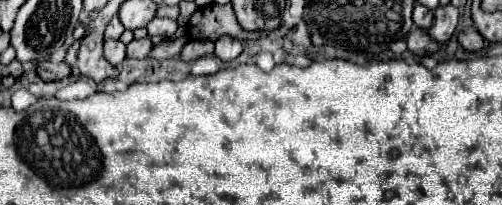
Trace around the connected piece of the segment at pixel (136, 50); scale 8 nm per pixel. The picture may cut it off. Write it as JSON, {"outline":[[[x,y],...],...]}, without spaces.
{"outline":[[[150,37],[144,39],[134,39],[132,43],[128,43],[128,57],[130,59],[148,59],[148,53],[152,51],[152,41]]]}

